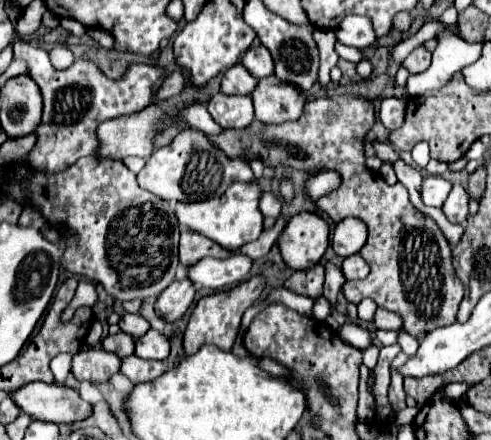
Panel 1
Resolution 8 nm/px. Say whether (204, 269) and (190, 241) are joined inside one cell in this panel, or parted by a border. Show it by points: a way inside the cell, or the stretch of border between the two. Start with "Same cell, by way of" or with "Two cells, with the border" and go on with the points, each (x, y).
Two cells, with the border (188, 267), (193, 266), (193, 264), (196, 264), (203, 258), (225, 259), (234, 253)

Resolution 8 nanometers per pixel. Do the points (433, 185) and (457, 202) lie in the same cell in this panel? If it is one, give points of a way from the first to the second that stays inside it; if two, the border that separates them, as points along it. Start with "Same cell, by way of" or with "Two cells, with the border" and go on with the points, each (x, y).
Two cells, with the border (441, 209), (443, 207), (443, 204), (445, 203), (445, 200), (447, 200), (447, 198), (449, 197), (449, 192), (451, 191), (453, 181)

